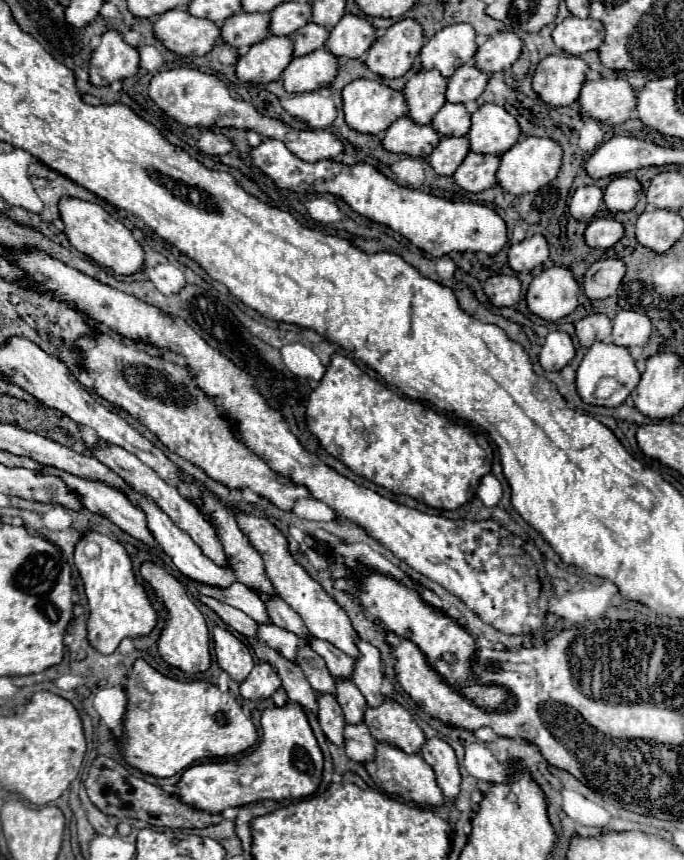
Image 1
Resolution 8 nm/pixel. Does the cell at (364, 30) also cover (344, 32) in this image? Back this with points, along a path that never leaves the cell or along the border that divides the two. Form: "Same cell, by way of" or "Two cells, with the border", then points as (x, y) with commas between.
Same cell, by way of (353, 26)

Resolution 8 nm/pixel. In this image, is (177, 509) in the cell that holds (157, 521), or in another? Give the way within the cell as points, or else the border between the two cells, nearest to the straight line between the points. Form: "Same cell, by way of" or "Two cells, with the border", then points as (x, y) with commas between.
Two cells, with the border (131, 488), (149, 497), (183, 532), (190, 535), (191, 540), (202, 549), (206, 557), (209, 557), (216, 565), (225, 567)

